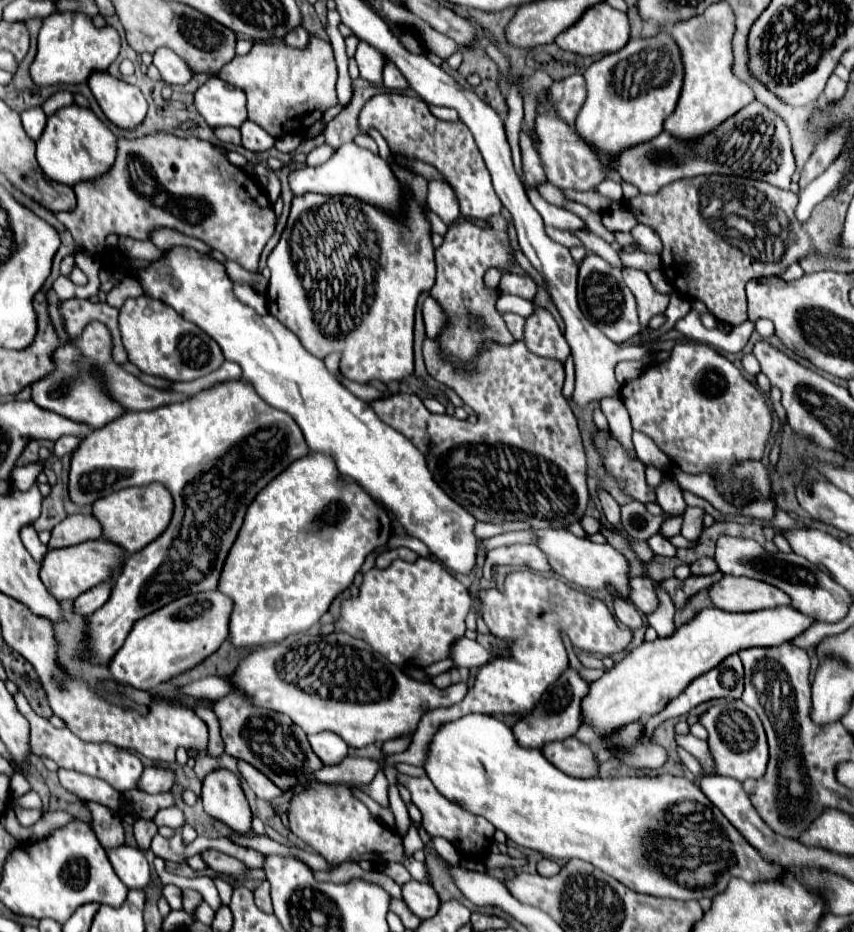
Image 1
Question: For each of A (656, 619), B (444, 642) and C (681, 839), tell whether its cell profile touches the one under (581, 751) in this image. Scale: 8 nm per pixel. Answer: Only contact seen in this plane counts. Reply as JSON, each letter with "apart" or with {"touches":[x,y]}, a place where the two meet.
{"A":"apart","B":"apart","C":{"touches":[562,770]}}

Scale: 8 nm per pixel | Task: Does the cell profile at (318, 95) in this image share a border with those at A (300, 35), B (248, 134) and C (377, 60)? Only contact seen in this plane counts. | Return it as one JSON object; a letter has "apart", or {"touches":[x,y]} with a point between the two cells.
{"A":{"touches":[298,49]},"B":{"touches":[262,128]},"C":"apart"}

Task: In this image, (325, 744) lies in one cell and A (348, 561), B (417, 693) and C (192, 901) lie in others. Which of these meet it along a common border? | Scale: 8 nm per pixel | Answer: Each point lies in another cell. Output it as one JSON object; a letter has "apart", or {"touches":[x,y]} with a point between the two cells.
{"A":"apart","B":{"touches":[332,733]},"C":"apart"}

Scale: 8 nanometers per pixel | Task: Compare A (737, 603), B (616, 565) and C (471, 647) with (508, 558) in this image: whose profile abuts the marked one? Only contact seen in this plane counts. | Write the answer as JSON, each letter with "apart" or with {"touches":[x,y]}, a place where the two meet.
{"A":"apart","B":{"touches":[543,555]},"C":"apart"}

